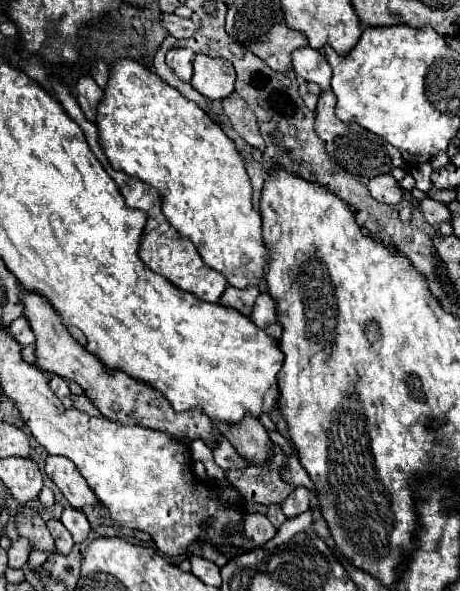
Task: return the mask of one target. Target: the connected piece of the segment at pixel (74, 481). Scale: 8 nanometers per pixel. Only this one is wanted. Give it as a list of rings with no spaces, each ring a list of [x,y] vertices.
[[[49,455],[45,461],[45,473],[55,481],[55,485],[61,489],[61,493],[73,507],[81,509],[85,505],[97,503],[95,493],[89,489],[87,481],[79,473],[79,469],[75,469],[75,465],[71,465],[71,461],[67,461],[67,457]]]

